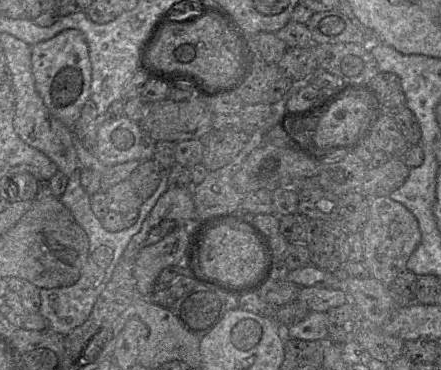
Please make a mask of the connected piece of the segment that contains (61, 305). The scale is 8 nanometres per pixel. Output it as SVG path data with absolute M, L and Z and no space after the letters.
M81 167L69 176L68 185L60 199L71 211L79 225L86 231L89 238L89 253L82 268L81 276L76 283L68 287L41 289L42 304L39 313L47 319L49 328L68 335L89 319L98 297L111 280L114 270L119 264L128 244L141 230L151 210L168 190L169 176L172 170L173 167L163 170L163 178L159 187L140 206L137 221L121 231L108 231L104 228L101 220L94 214L91 206L91 196L81 183Z

